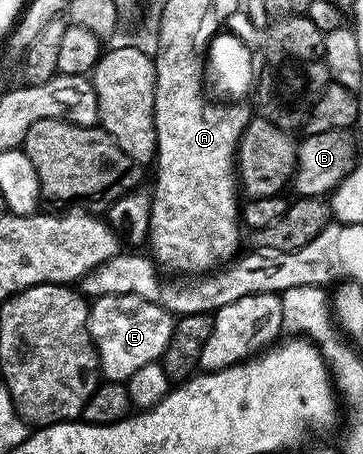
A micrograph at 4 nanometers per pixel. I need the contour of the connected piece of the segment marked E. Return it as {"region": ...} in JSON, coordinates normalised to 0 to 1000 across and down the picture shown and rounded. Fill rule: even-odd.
{"region":[[[364,645],[262,656],[242,683],[242,727],[264,758],[264,784],[275,791],[273,819],[295,837],[350,841],[380,808],[441,795],[468,756],[477,714],[477,692],[460,681]]]}

